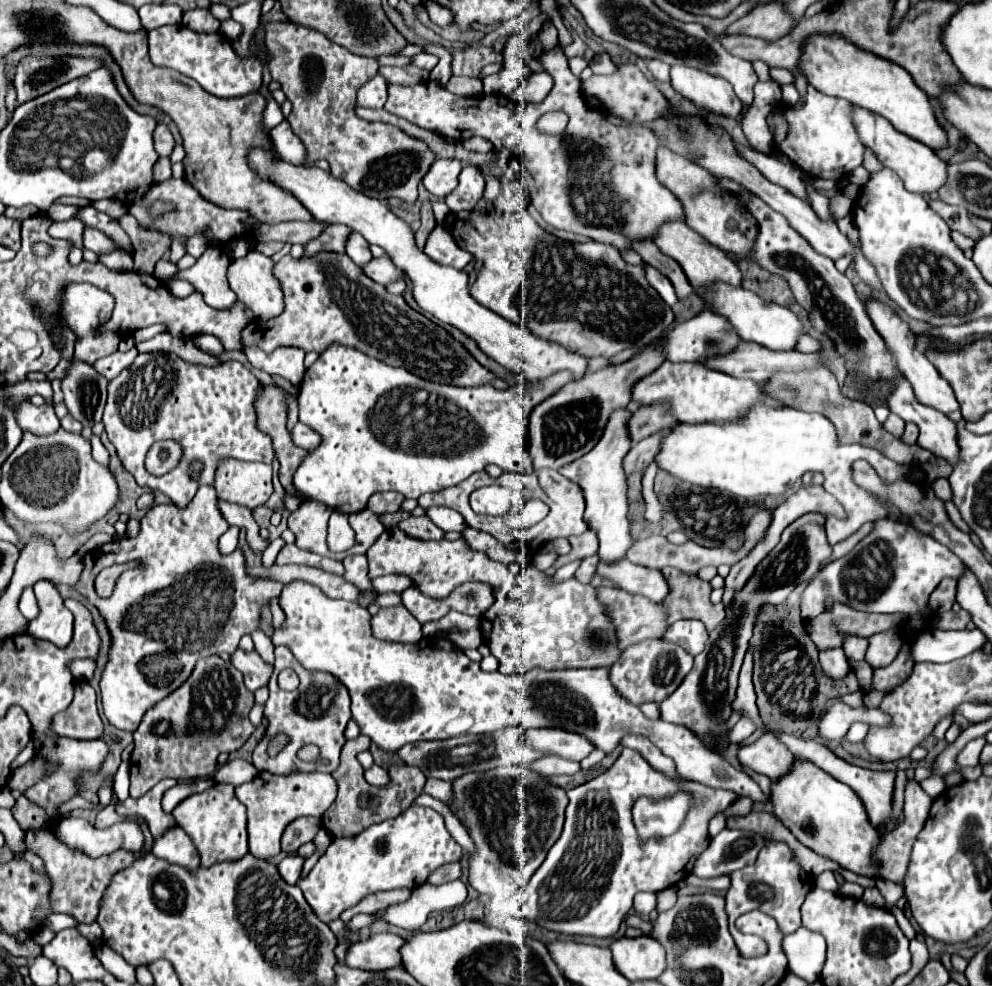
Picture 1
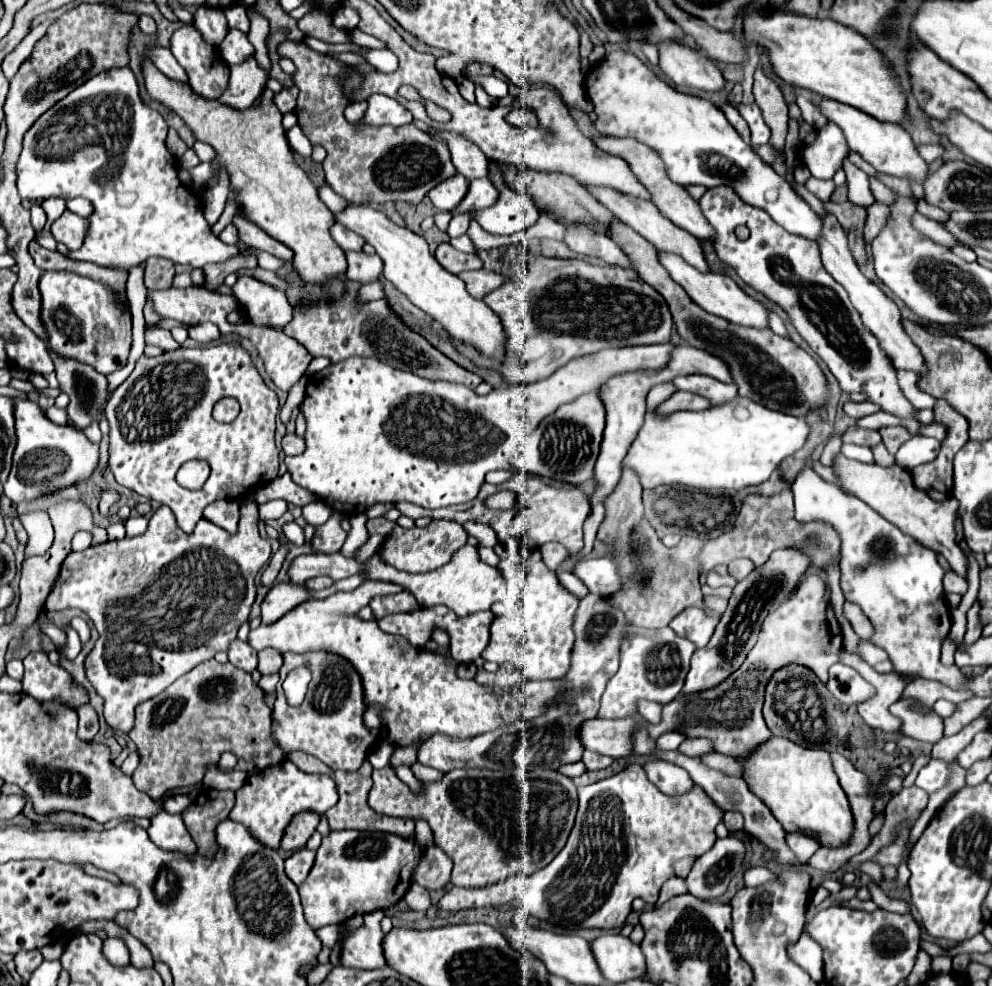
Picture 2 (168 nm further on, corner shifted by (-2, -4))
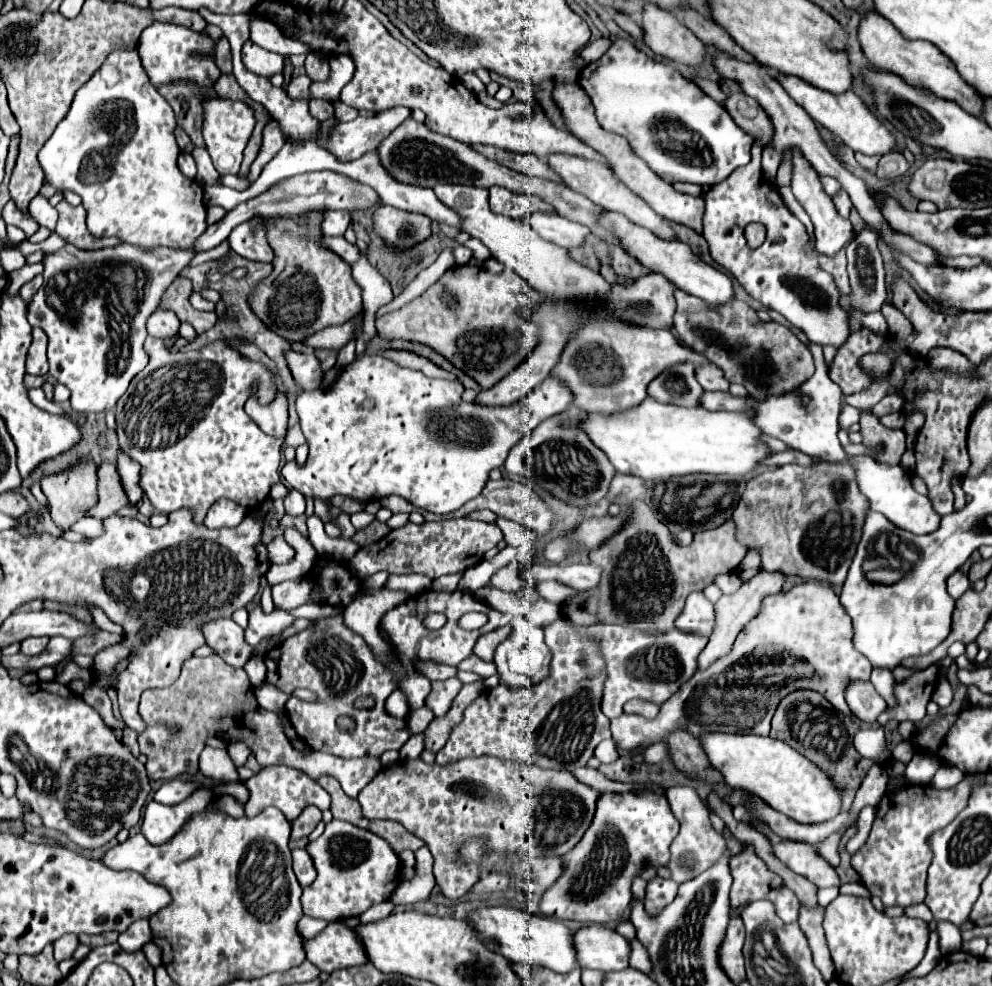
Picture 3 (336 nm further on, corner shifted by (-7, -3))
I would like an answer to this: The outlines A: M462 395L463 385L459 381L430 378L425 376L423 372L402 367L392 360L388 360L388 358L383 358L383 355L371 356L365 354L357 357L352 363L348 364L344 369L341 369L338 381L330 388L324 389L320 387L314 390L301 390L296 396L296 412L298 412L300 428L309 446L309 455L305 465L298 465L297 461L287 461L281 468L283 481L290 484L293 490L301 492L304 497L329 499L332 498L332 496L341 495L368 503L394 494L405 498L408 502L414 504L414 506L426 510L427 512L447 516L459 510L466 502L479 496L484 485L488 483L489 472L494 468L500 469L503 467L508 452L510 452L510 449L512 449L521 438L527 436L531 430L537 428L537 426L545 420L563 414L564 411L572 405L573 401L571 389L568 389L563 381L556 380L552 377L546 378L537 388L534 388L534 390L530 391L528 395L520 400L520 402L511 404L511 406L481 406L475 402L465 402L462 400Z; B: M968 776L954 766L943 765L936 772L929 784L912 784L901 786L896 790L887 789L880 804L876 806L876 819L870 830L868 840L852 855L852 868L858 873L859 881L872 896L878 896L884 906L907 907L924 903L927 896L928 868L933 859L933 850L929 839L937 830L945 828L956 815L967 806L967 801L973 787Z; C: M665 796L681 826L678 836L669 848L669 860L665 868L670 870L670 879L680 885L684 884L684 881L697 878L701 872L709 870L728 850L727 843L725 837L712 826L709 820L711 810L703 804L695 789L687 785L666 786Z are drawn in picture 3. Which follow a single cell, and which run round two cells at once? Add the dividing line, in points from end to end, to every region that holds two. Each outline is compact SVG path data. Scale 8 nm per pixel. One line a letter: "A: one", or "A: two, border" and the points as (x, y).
A: one
B: two, border (965, 776), (947, 788), (933, 787), (929, 784)
C: one

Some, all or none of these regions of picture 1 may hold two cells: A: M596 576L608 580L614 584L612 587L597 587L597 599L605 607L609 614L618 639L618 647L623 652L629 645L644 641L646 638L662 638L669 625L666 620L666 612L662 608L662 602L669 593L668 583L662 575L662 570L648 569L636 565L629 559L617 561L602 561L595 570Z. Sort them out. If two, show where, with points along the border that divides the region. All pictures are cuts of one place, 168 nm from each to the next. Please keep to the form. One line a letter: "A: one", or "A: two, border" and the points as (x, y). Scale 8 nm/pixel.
A: two, border (615, 587), (646, 596), (660, 603)

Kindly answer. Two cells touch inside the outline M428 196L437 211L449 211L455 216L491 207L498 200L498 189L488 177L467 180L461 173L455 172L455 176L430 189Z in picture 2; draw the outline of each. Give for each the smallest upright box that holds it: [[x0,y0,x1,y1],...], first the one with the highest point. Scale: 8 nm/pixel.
[[429,172,470,212],[449,177,498,216]]

